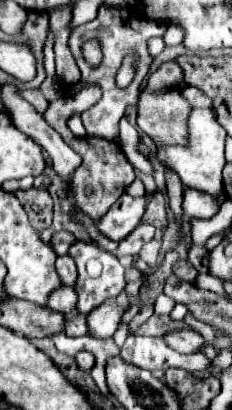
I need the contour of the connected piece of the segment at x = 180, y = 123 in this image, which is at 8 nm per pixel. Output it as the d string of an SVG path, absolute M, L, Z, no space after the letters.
M176 88L162 92L142 92L138 102L138 126L158 144L186 144L186 116L190 104Z

